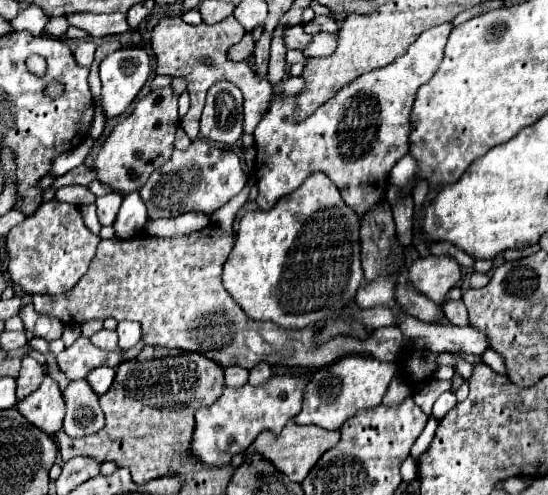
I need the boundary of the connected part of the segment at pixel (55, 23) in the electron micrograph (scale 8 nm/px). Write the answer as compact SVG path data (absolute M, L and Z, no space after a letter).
M52 17L46 27L44 27L44 33L46 35L52 35L52 37L62 37L68 29L68 19L66 17Z

